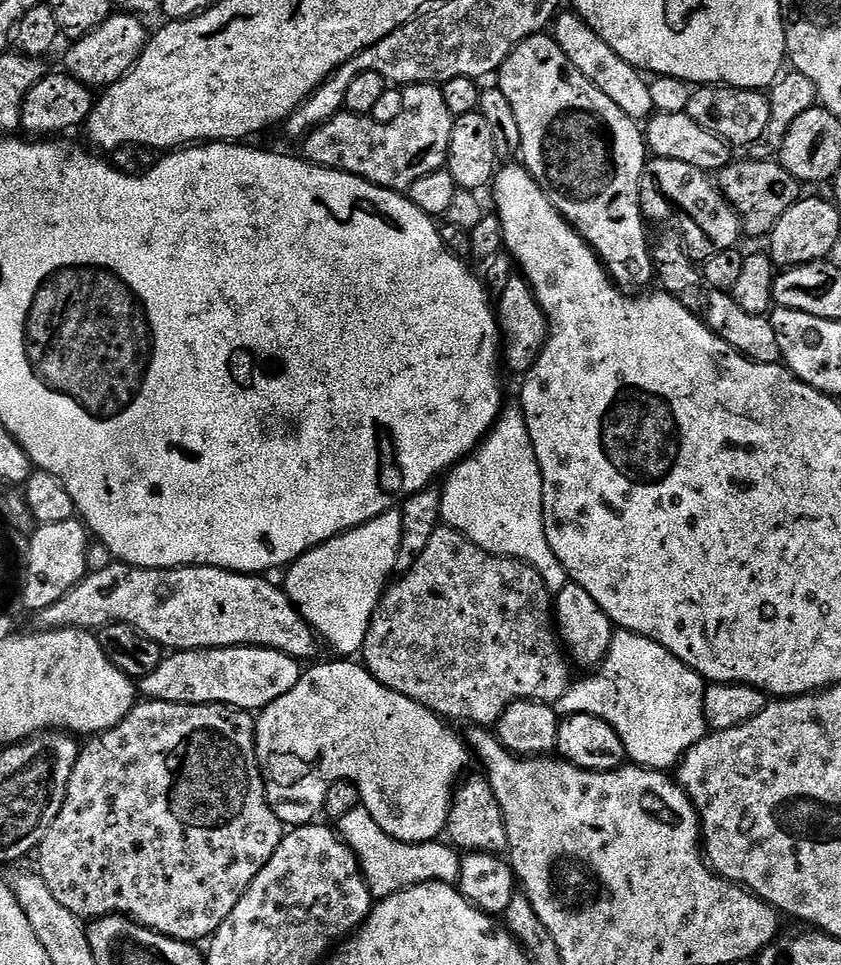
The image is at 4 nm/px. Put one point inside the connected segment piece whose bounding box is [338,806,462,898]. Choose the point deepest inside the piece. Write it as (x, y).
(389, 865)

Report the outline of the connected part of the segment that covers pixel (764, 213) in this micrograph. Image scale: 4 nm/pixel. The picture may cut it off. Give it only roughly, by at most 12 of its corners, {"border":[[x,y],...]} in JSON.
{"border":[[775,159],[723,170],[725,200],[747,235],[767,237],[801,199]]}

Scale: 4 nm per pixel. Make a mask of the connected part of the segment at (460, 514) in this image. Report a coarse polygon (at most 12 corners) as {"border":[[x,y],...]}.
{"border":[[505,411],[447,473],[441,521],[527,560],[567,572],[545,536],[541,457]]}

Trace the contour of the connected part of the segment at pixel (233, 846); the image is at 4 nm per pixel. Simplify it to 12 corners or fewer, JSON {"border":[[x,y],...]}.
{"border":[[145,699],[38,849],[81,918],[211,937],[286,835],[253,717]]}

